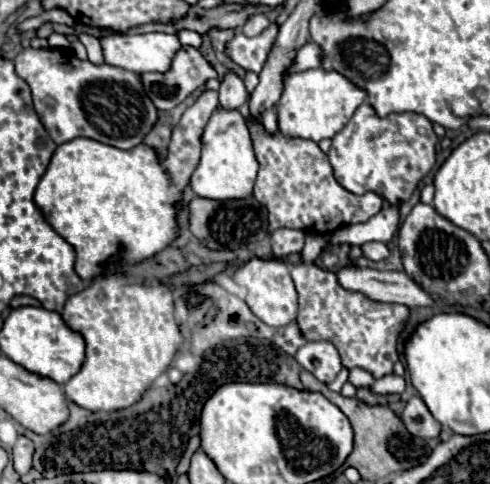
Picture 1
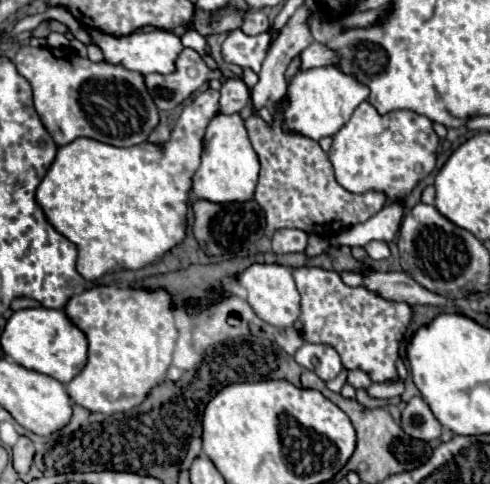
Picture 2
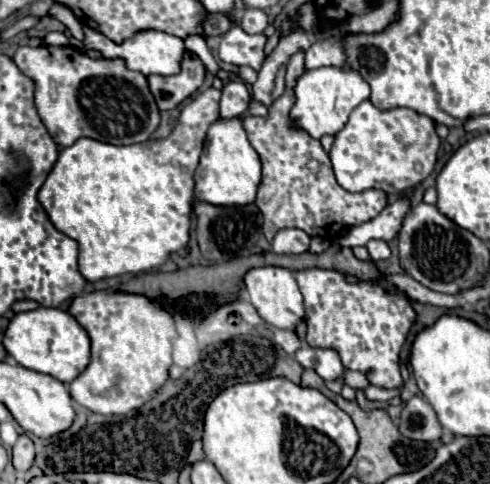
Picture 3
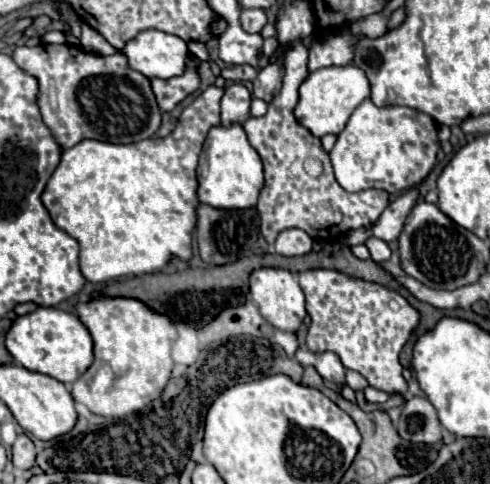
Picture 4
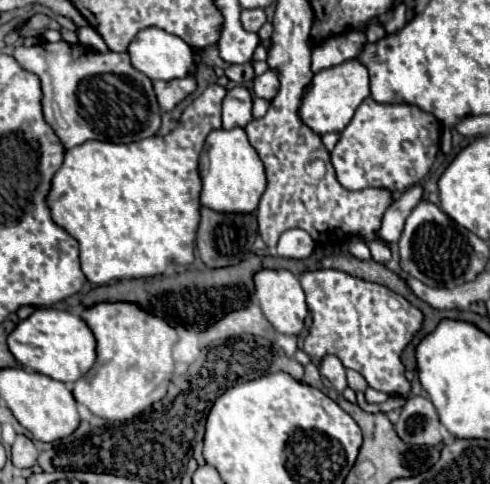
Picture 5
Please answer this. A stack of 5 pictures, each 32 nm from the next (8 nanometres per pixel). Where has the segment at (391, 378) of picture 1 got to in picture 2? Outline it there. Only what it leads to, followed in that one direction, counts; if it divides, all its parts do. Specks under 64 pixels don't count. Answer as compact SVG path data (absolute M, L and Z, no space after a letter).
M396 378L396 380L386 380L380 384L372 384L368 388L368 394L374 398L392 398L392 396L400 396L404 392L404 380Z

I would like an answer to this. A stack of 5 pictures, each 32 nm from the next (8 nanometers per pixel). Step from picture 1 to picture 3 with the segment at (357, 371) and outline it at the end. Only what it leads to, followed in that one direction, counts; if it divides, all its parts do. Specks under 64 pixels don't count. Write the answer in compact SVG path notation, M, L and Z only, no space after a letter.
M346 370L346 374L344 374L344 378L346 378L346 384L348 386L352 386L354 390L358 390L358 388L368 388L370 386L370 382L368 382L368 378L362 374L362 372L354 372L354 370Z

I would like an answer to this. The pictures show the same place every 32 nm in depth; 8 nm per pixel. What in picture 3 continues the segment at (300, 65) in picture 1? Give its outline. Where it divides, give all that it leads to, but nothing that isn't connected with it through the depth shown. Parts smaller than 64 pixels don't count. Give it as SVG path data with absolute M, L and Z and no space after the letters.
M338 36L328 40L318 40L304 52L306 70L314 70L320 66L344 66L344 60L346 56L342 44L338 42Z

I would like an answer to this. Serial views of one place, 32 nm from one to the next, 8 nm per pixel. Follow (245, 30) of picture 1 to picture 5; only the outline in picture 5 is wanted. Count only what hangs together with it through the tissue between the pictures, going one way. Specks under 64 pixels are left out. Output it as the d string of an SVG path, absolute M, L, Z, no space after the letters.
M260 8L254 10L242 10L242 26L248 32L258 32L266 22L266 14Z

